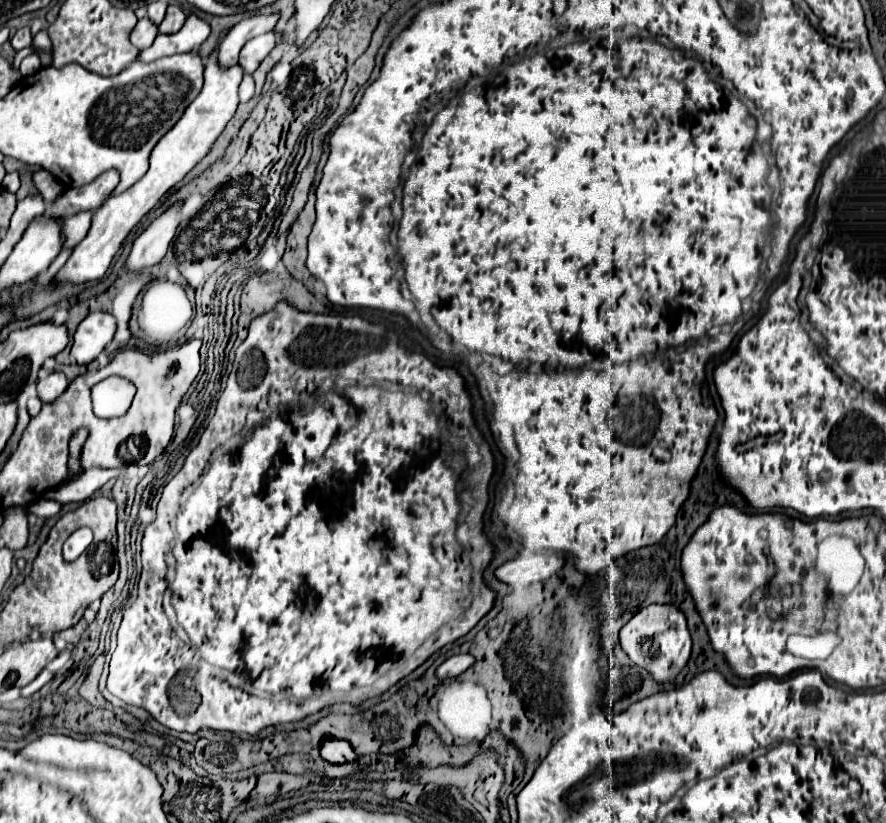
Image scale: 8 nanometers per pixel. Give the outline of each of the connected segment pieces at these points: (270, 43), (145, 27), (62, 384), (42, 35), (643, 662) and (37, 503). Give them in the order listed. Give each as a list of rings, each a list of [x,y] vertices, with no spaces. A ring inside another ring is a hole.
[[[272,32],[248,40],[240,52],[240,66],[244,68],[244,72],[252,74],[274,46],[276,46],[276,36]]]
[[[142,18],[142,20],[138,20],[136,28],[132,30],[130,42],[132,42],[138,50],[144,50],[144,48],[148,48],[148,46],[154,42],[156,34],[158,34],[158,28],[156,28],[148,18]]]
[[[52,372],[38,382],[38,398],[44,404],[52,404],[58,396],[62,396],[62,392],[66,392],[66,388],[68,388],[66,376],[62,372]]]
[[[38,32],[38,34],[34,36],[34,48],[36,48],[36,52],[38,52],[38,50],[42,50],[42,52],[52,52],[52,42],[50,42],[48,32]]]
[[[652,604],[636,612],[630,618],[630,622],[620,630],[620,644],[622,650],[628,654],[628,658],[636,666],[644,668],[658,684],[672,682],[680,674],[680,670],[686,666],[690,658],[690,648],[692,648],[692,640],[686,628],[686,618],[682,610],[670,604]]]
[[[38,498],[34,500],[34,504],[28,506],[28,510],[36,516],[44,516],[44,518],[52,518],[62,510],[62,504],[56,500],[46,500],[46,498]]]

